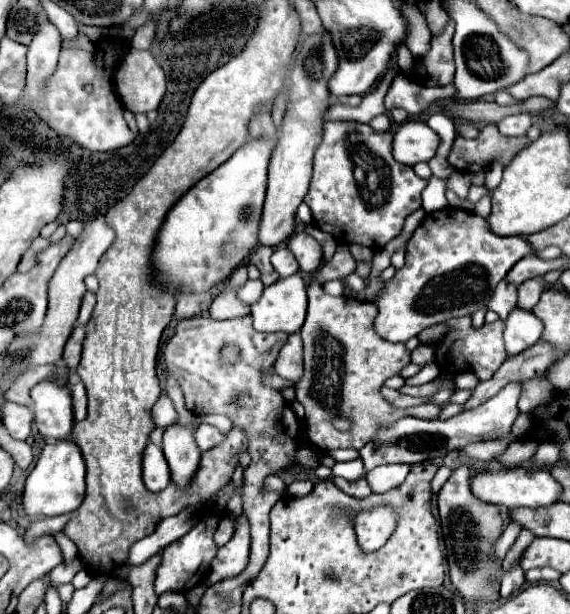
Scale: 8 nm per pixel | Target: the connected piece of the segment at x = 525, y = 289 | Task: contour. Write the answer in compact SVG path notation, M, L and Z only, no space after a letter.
M541 277L529 279L529 281L521 283L519 285L519 301L517 301L517 305L521 309L525 309L525 311L531 311L533 305L539 301L539 297L541 297L541 293L543 293L545 287L547 285L545 285L545 281Z

